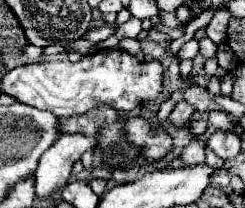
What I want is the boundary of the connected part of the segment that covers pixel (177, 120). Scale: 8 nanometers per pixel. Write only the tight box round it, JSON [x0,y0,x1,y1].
[170,102,194,128]

